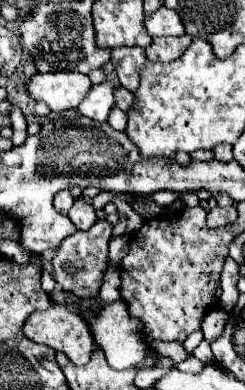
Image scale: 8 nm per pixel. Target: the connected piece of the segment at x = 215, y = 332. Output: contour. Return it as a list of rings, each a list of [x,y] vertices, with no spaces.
[[[215,308],[215,310],[206,314],[201,325],[203,338],[207,342],[213,342],[213,338],[223,334],[223,326],[227,324],[227,318],[229,318],[229,312],[223,310],[223,308]]]

